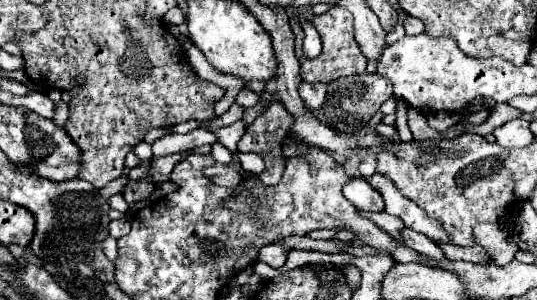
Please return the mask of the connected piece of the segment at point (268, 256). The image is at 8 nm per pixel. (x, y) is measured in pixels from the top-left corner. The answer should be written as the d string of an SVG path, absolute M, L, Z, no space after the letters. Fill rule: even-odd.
M272 243L272 245L264 245L264 249L260 249L260 255L258 255L258 261L274 267L274 269L282 269L284 263L286 263L286 257L288 257L290 249L280 245L280 243Z

